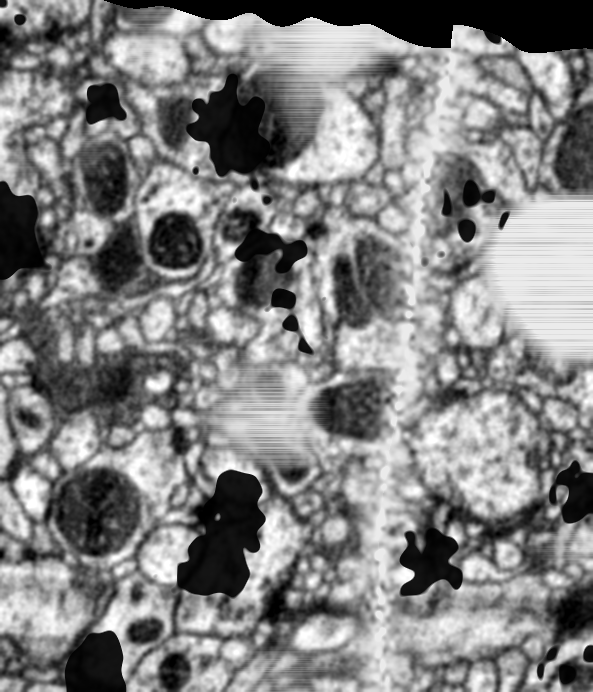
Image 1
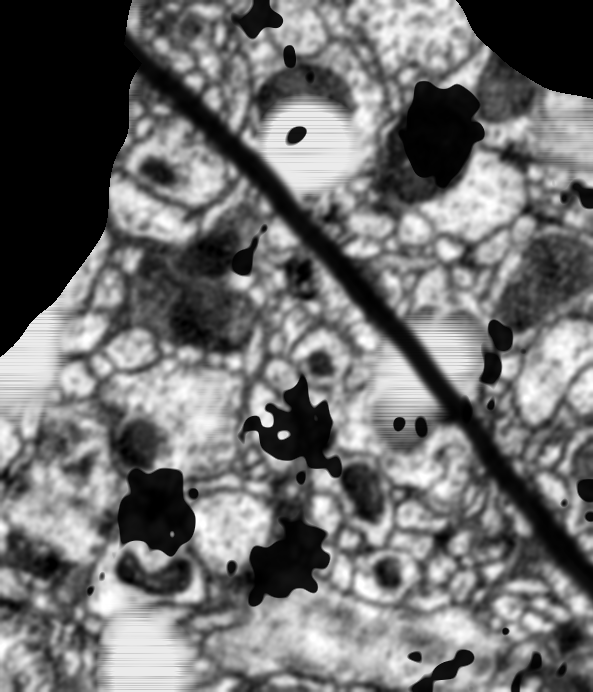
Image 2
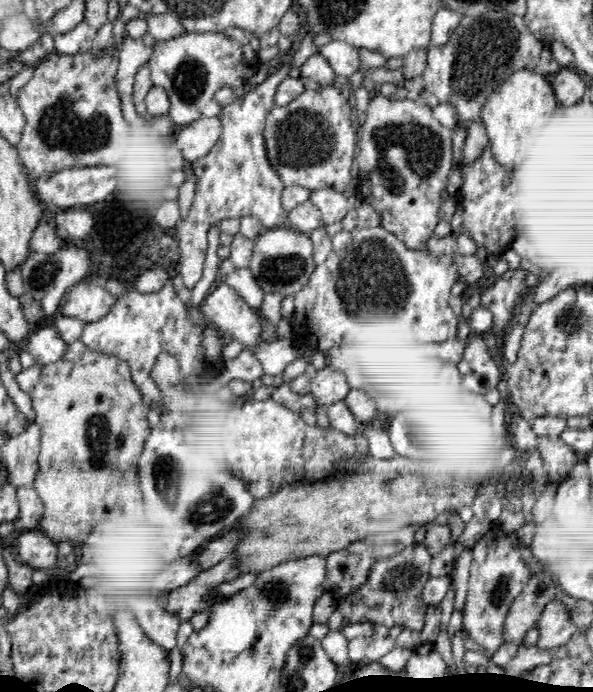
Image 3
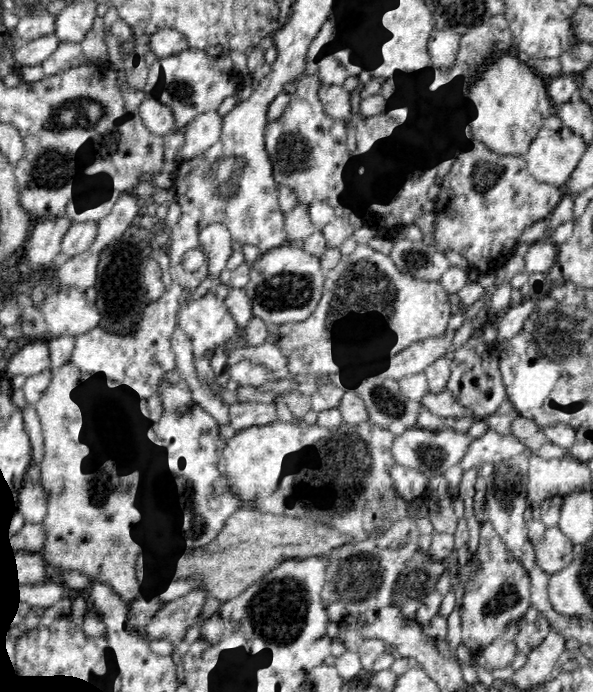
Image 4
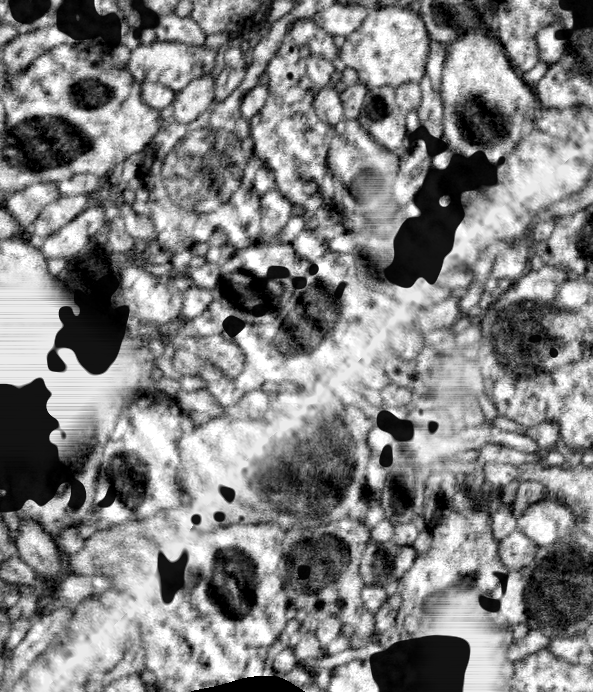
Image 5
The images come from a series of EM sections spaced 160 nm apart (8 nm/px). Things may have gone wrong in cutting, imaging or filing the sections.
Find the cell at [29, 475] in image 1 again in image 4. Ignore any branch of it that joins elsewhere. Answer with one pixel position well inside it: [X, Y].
[31, 361]

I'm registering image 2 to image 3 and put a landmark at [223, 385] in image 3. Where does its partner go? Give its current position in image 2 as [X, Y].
[223, 467]

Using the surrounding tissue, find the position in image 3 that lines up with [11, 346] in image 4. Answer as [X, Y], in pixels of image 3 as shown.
[16, 324]

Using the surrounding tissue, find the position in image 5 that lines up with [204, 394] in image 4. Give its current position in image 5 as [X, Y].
[161, 384]

